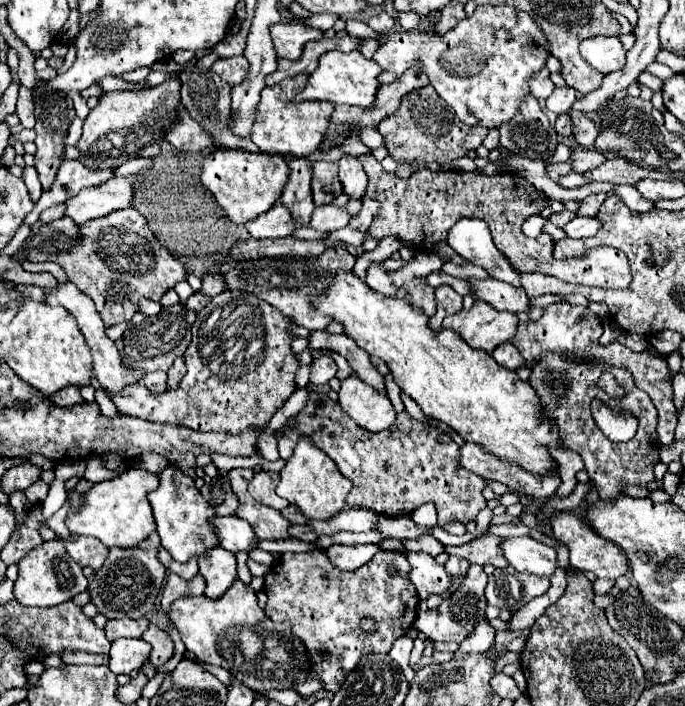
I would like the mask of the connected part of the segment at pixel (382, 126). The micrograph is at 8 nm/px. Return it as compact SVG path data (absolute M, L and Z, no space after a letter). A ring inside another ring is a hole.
M433 86L415 88L401 98L401 106L395 114L383 118L377 126L385 140L385 148L395 162L453 162L467 156L469 150L477 150L487 136L487 128L471 128L461 124L453 110L437 96Z

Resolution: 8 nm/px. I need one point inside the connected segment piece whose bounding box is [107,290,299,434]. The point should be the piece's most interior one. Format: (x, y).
(240, 369)

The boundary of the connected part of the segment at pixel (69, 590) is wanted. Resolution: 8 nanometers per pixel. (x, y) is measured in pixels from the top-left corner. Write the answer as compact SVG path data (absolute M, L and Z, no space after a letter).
M49 540L41 546L33 548L25 558L19 562L19 576L15 580L15 598L23 606L39 606L49 608L61 602L71 600L75 594L83 592L87 578L81 572L81 566L67 554L63 540Z

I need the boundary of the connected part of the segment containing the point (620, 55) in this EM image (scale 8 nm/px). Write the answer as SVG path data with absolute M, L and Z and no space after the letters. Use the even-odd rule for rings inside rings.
M593 36L581 42L583 58L599 72L609 74L625 66L625 48L617 36Z

